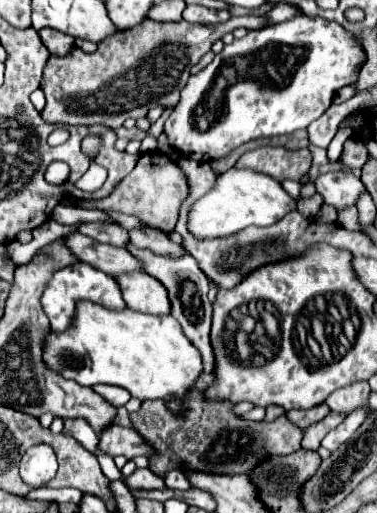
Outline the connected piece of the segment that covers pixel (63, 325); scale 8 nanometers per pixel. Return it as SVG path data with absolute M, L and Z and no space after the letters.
M73 263L69 267L63 267L53 273L53 277L47 283L43 297L41 297L43 311L47 313L47 317L51 321L51 329L55 333L63 333L63 331L67 331L67 327L71 327L71 323L75 319L75 307L79 301L91 301L91 303L103 305L111 311L121 311L127 307L123 303L123 295L119 291L119 283L115 281L115 277L103 275L103 271L99 271L87 263Z

